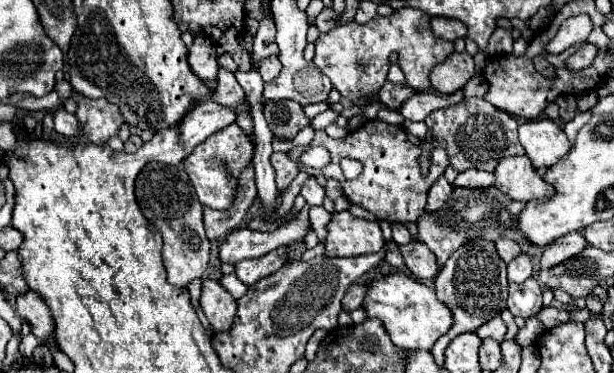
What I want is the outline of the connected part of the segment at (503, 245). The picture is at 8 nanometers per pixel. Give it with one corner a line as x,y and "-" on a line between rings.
497,239
495,245
497,245
497,251
499,251
499,257
501,257
505,263
509,263
511,259
515,259
515,257
521,253
519,245
517,245
515,241
511,241
511,239

